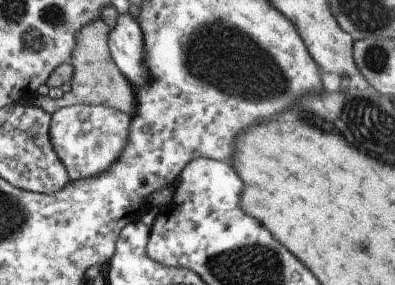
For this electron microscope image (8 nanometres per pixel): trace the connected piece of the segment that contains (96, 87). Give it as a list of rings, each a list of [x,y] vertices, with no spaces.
[[[96,18],[94,22],[86,24],[76,32],[76,46],[67,61],[72,66],[72,76],[70,80],[70,91],[63,93],[59,99],[52,99],[48,95],[36,96],[36,106],[47,112],[54,114],[56,109],[72,105],[104,105],[114,108],[129,117],[134,114],[134,87],[126,80],[110,56],[108,50],[108,27],[102,19]]]

